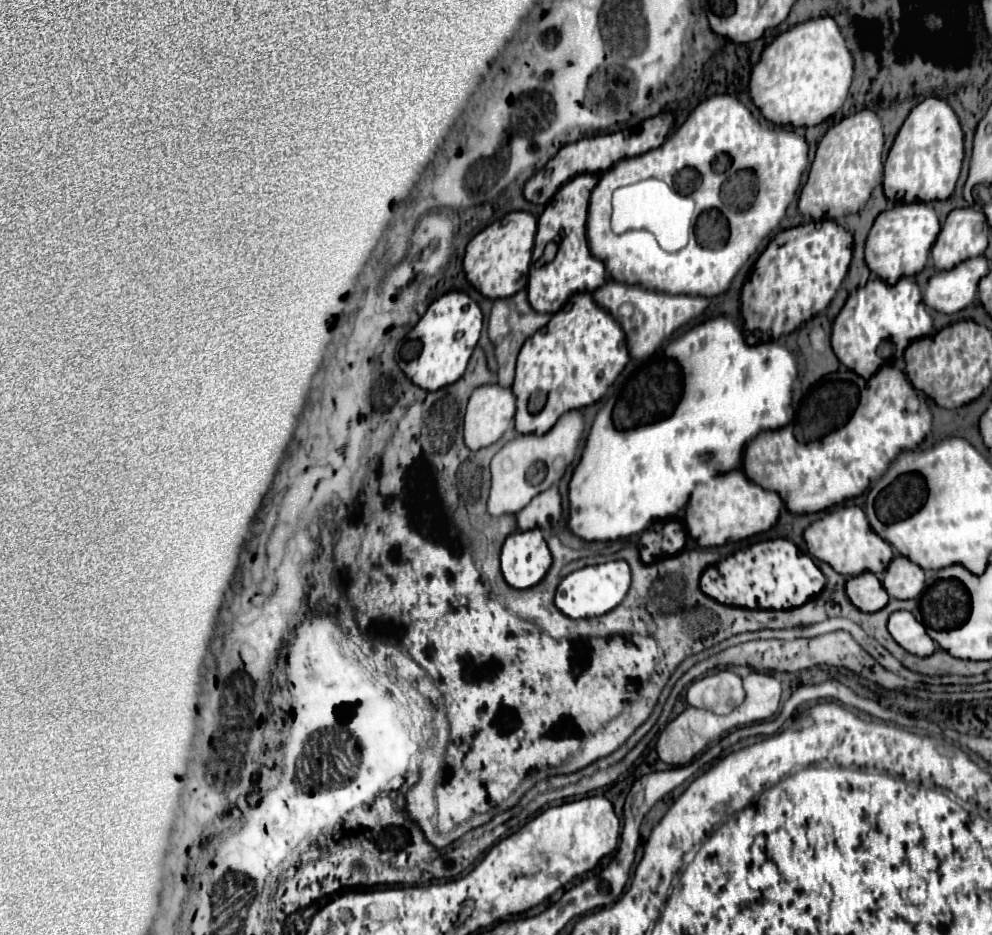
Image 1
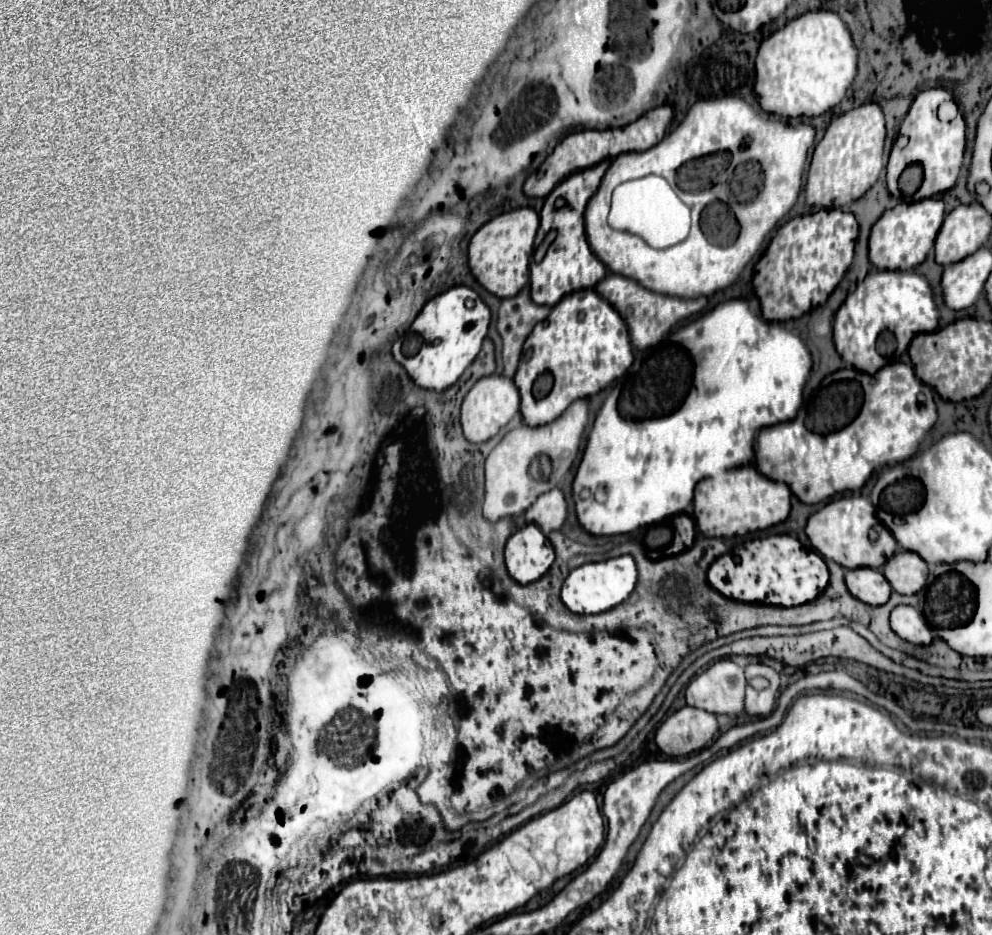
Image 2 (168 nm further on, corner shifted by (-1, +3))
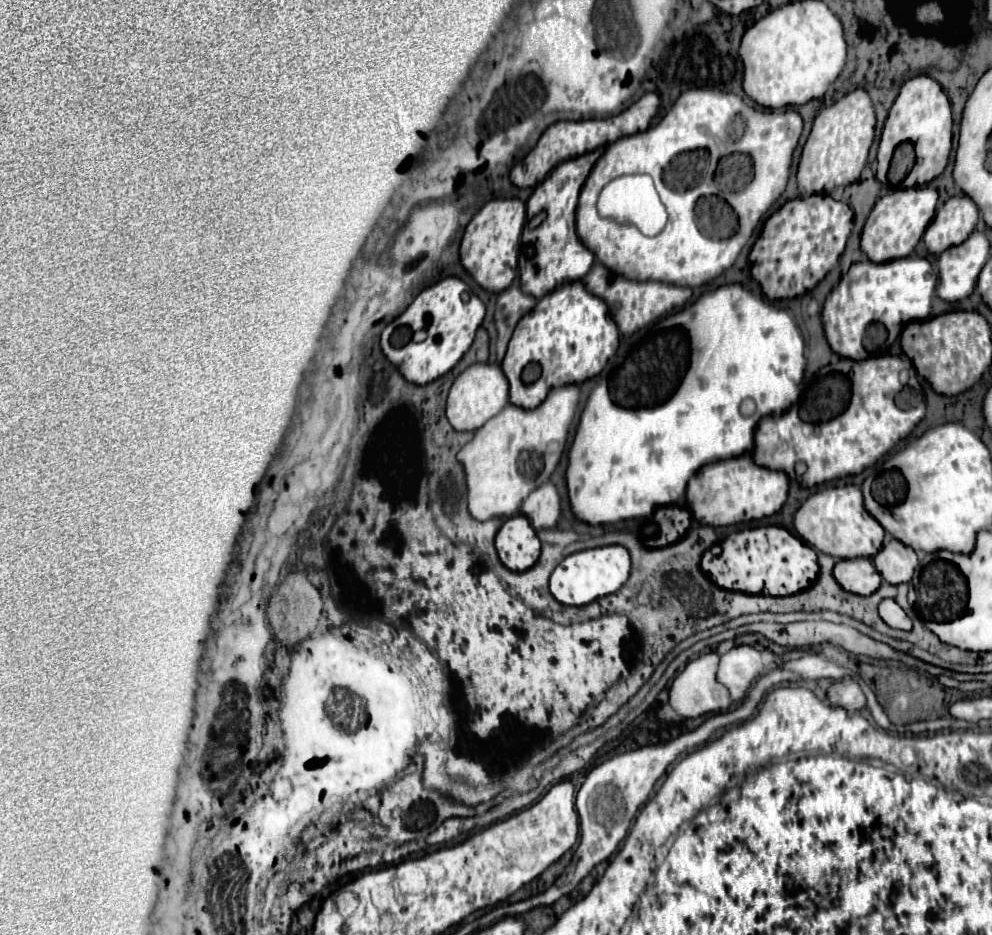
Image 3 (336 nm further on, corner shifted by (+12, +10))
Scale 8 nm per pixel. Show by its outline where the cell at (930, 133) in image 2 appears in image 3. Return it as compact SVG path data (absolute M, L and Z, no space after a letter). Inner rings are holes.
M916 76L910 78L902 88L892 104L892 110L888 114L888 120L884 124L880 148L878 148L878 168L876 168L876 178L884 184L886 182L886 172L892 160L892 152L900 142L910 140L916 146L916 164L912 172L906 176L902 182L904 188L916 188L932 182L936 176L940 176L946 168L950 148L952 148L952 110L950 110L950 100L940 88L940 84L930 78L930 76Z

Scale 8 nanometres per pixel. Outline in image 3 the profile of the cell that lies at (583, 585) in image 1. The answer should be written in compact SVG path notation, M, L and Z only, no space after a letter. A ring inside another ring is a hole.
M600 546L566 556L550 576L552 596L566 606L584 606L616 592L630 576L630 552L624 546Z

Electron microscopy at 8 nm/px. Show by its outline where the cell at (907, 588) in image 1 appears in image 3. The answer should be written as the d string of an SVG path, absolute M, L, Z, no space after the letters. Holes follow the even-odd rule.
M892 538L874 556L874 566L888 584L902 584L902 582L910 582L910 578L914 576L918 558L912 548Z

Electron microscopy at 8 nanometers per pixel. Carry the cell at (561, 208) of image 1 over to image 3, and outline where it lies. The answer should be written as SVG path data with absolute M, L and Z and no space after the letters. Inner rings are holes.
M594 150L588 154L582 154L580 158L570 158L556 166L548 178L536 186L530 200L526 202L526 214L528 218L534 218L534 214L546 212L546 218L538 228L526 228L522 236L522 252L520 252L520 286L526 294L532 294L534 298L542 298L544 294L552 292L556 286L562 286L564 282L582 280L584 274L588 274L594 254L580 242L576 234L574 214L576 214L576 202L580 196L580 188L586 182L592 166L602 156L602 150Z

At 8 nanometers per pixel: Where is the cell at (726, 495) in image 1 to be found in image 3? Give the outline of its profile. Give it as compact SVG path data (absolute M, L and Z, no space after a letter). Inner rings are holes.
M738 456L724 462L714 462L704 466L688 482L688 508L704 526L728 526L738 522L750 522L764 516L776 514L788 496L790 480L784 472L768 470L758 466L752 456Z

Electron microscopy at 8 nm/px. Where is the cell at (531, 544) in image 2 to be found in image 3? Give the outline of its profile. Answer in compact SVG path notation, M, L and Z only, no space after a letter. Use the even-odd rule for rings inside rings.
M524 514L508 518L496 534L496 550L508 570L524 572L540 556L540 540Z

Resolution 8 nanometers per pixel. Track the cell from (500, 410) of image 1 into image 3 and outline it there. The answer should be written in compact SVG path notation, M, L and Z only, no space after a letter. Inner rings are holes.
M472 364L452 384L446 418L454 430L478 430L508 404L508 380L498 364Z

